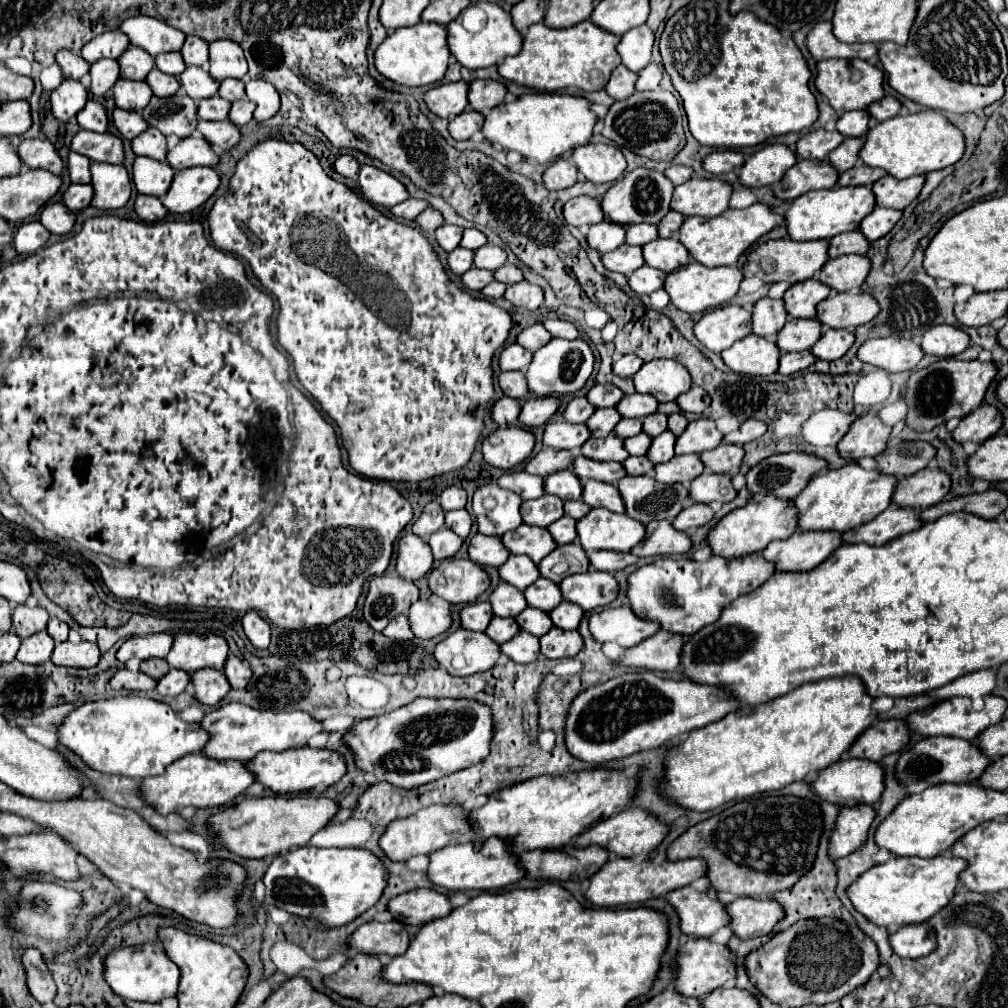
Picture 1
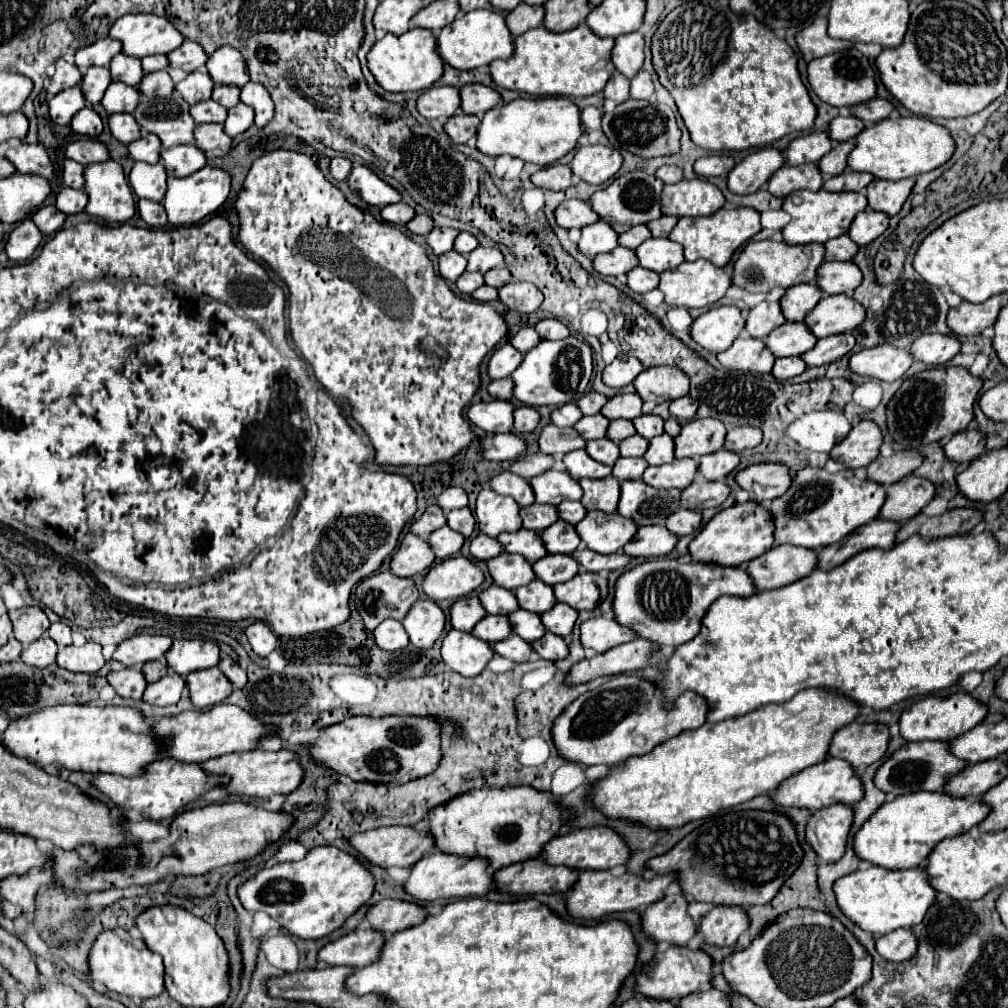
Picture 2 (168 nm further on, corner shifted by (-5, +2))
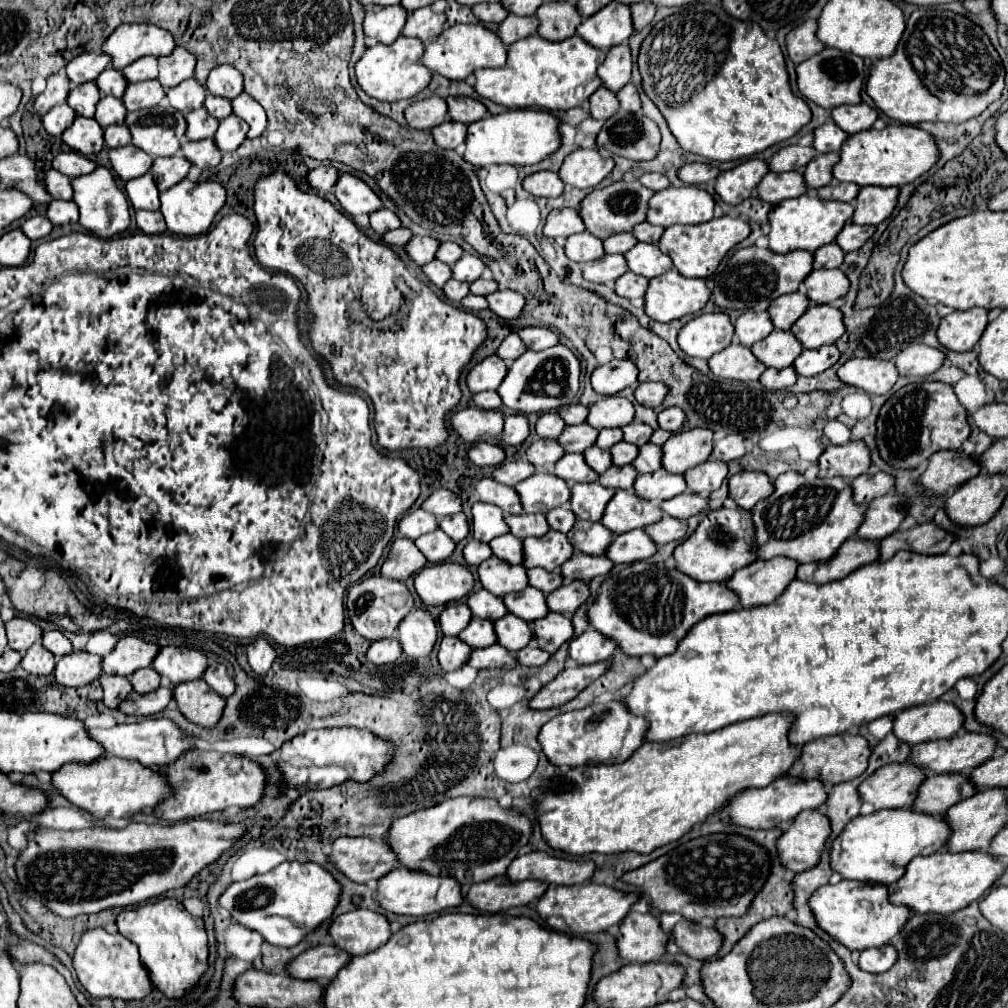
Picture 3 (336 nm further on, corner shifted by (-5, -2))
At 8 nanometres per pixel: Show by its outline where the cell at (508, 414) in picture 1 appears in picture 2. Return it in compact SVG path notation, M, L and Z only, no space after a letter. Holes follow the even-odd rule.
M491 400L491 402L477 402L469 408L467 418L477 428L485 430L487 434L495 432L511 432L513 426L513 406L505 400Z

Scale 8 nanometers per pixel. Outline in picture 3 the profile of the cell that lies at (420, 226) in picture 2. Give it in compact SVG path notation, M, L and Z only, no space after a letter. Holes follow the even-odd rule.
M397 228L397 230L387 232L383 236L383 242L389 246L405 246L411 238L413 238L413 232L409 228Z

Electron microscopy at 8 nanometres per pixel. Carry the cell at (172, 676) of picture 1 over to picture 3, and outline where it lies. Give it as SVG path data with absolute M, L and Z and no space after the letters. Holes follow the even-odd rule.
M159 686L157 690L147 692L147 694L133 692L125 702L121 702L119 710L125 714L153 716L165 710L171 700L173 700L173 686Z

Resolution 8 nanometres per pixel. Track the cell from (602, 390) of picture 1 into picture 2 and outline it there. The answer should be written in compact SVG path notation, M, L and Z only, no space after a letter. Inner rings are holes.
M589 392L589 394L585 394L585 396L581 396L579 400L577 400L577 406L579 406L579 410L585 414L585 416L593 416L593 414L599 414L599 410L603 408L603 404L605 404L605 396L601 396L601 394L597 394L597 392Z

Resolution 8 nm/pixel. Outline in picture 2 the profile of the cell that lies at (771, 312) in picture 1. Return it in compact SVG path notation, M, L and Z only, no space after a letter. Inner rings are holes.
M767 298L765 301L757 304L753 310L749 310L749 316L745 320L745 330L753 338L765 338L773 328L785 322L781 316L781 307L779 300Z

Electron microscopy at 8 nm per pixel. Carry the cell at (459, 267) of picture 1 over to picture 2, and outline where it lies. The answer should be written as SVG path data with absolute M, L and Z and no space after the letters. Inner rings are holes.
M449 250L439 256L439 274L449 282L455 282L465 272L465 266L467 260L459 252Z

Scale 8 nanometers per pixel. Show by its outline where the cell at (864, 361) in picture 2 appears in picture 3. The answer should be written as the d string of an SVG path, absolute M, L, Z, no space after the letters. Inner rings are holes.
M853 358L837 370L837 376L845 384L861 388L869 394L885 394L897 382L899 372L891 360Z

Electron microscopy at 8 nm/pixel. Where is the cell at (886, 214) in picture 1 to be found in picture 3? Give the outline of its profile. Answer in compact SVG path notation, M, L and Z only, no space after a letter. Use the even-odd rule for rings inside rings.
M847 222L843 226L843 230L839 232L837 236L837 244L845 250L845 252L853 252L853 250L859 250L873 234L875 234L875 226L861 226L861 224L853 224L853 222Z

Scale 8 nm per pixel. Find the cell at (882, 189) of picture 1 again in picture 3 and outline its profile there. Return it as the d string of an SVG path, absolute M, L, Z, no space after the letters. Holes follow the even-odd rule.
M861 188L853 214L855 224L881 224L897 206L899 188Z

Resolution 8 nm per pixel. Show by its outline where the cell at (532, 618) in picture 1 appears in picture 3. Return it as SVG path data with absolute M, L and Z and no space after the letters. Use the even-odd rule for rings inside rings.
M505 614L501 620L497 620L495 632L497 632L497 642L509 648L511 652L519 652L533 640L533 628L529 628L529 622L513 614Z

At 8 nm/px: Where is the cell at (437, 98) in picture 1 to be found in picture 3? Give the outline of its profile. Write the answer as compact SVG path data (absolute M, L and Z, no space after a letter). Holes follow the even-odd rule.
M439 96L417 100L405 110L405 118L411 128L435 128L447 120L447 102Z

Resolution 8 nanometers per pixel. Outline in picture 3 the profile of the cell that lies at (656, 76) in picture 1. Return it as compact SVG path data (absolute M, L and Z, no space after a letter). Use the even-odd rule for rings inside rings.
M629 82L625 88L617 92L617 98L621 102L621 108L627 112L639 112L641 110L641 100L639 100L639 90L633 82Z

